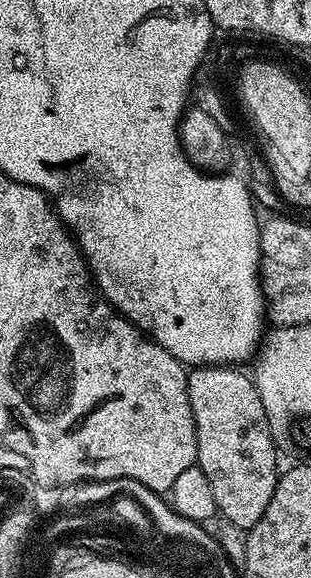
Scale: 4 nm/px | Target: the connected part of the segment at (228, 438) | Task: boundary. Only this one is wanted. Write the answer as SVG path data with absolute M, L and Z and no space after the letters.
M201 365L192 368L187 374L187 386L189 387L189 407L193 407L193 423L197 431L197 455L195 456L197 466L205 473L209 479L210 490L213 491L213 499L216 500L217 513L219 517L229 519L229 523L236 525L240 529L250 531L257 523L257 519L261 519L261 515L265 515L265 507L269 507L269 499L273 499L273 491L275 485L279 481L281 472L281 464L275 458L275 448L277 442L270 433L269 423L266 422L265 408L261 405L261 398L258 394L254 380L245 372L242 373L242 368L232 367L230 365Z

